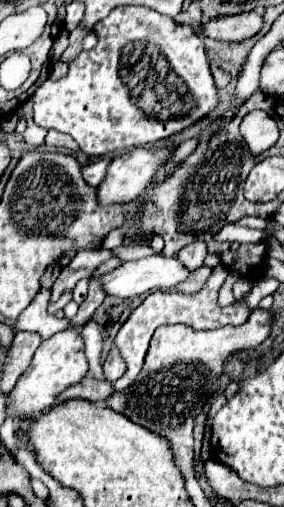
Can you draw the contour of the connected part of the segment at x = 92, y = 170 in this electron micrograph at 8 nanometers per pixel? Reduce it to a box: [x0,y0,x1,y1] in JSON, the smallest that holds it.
[83,157,111,187]

